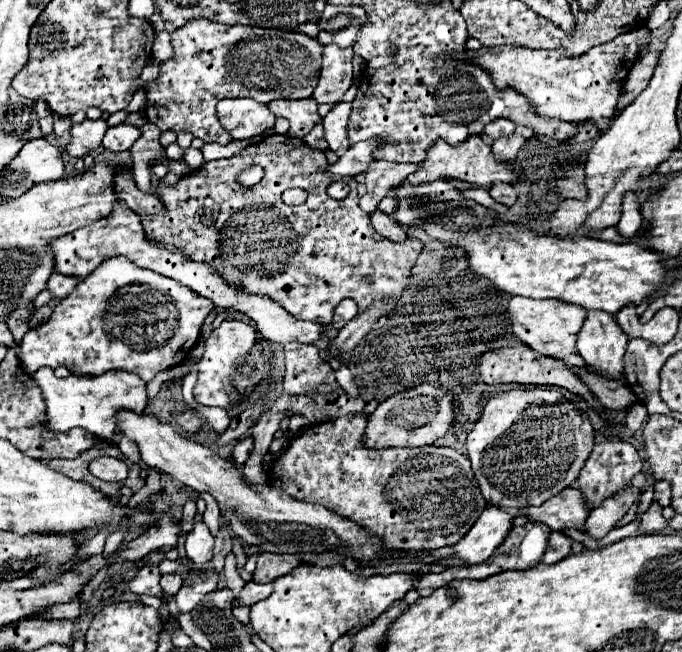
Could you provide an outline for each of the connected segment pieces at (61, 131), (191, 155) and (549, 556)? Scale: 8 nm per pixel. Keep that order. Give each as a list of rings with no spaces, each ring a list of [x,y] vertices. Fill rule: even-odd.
[[[55,116],[55,136],[57,136],[61,148],[67,148],[69,130],[71,130],[71,120],[69,120],[69,118],[59,118],[59,116]]]
[[[187,148],[183,150],[183,160],[191,166],[191,168],[199,168],[203,164],[203,154],[197,148]]]
[[[553,532],[553,534],[549,536],[549,546],[547,546],[545,554],[543,554],[543,562],[545,562],[545,564],[557,564],[557,562],[563,560],[565,556],[569,556],[571,544],[573,544],[571,538],[567,538],[567,536],[561,534],[561,532]]]

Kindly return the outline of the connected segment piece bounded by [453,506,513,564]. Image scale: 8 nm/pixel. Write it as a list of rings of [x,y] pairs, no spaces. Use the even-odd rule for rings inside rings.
[[[487,506],[481,514],[481,518],[473,524],[471,532],[459,544],[453,546],[455,554],[469,564],[485,562],[509,536],[513,528],[513,516],[509,512],[503,512],[501,508]]]

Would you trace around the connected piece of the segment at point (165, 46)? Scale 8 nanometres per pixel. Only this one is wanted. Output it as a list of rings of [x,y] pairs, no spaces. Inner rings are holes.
[[[157,32],[155,34],[155,44],[153,44],[153,58],[157,64],[163,64],[175,56],[173,46],[171,46],[171,36],[169,32]]]

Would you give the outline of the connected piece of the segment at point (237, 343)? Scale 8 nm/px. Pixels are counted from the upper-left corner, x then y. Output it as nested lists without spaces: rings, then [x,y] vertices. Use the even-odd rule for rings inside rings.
[[[233,318],[223,320],[211,332],[211,336],[205,340],[205,354],[199,360],[199,380],[197,380],[195,388],[193,388],[193,396],[195,396],[195,400],[199,404],[227,408],[231,402],[239,400],[239,394],[233,388],[233,376],[239,370],[239,366],[245,360],[245,356],[255,346],[255,342],[257,342],[255,328],[251,324],[247,324],[247,322],[233,320]]]

